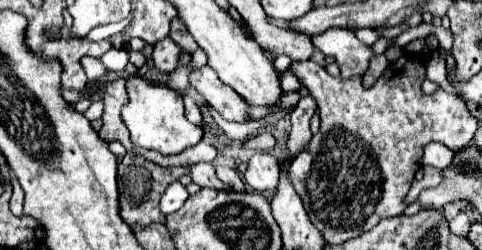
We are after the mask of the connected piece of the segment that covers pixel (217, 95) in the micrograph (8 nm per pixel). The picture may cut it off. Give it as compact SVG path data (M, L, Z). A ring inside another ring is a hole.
M210 65L196 67L190 71L190 85L226 119L226 121L246 121L248 105L240 99L240 95L222 85L216 71Z

